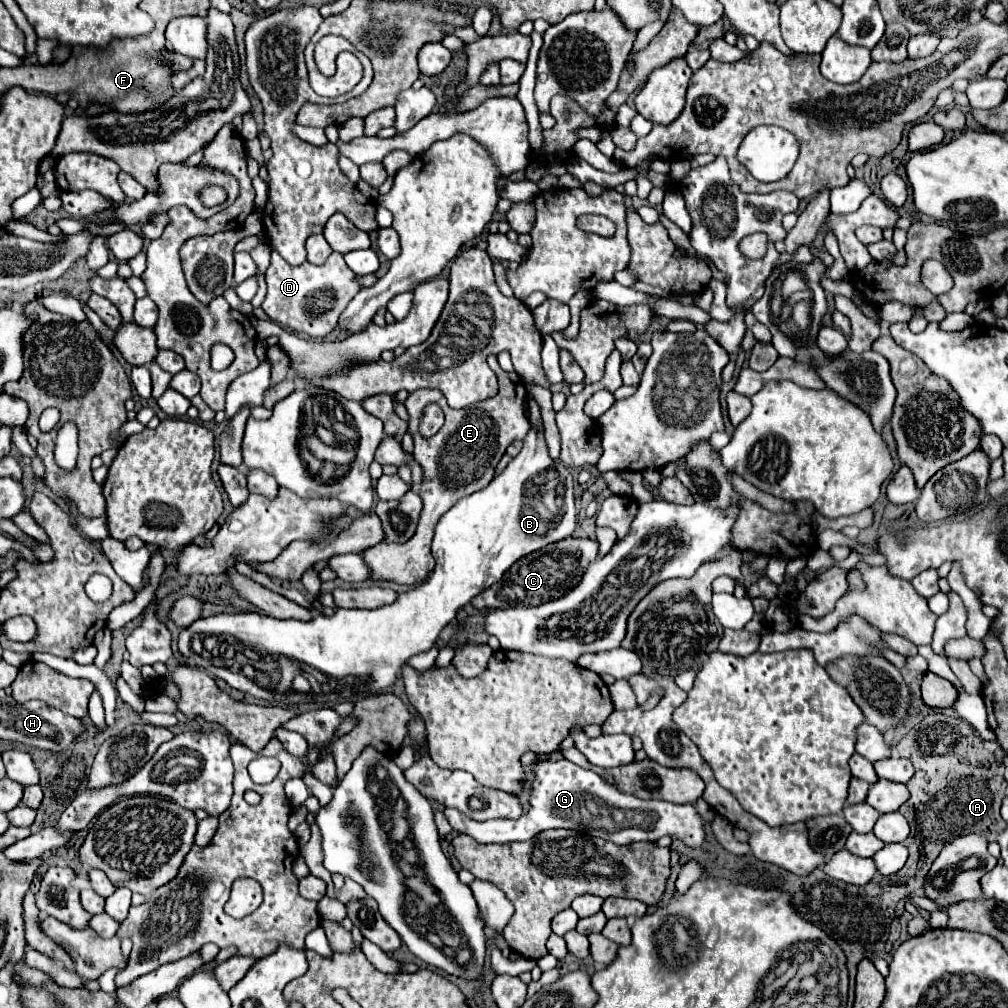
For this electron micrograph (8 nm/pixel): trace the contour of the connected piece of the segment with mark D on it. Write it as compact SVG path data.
M271 250L271 264L267 268L267 296L261 308L273 322L289 326L289 330L297 334L325 338L337 326L341 312L359 290L361 286L355 282L355 274L349 270L341 254L331 254L321 266L311 262L289 266L277 254L277 250Z

